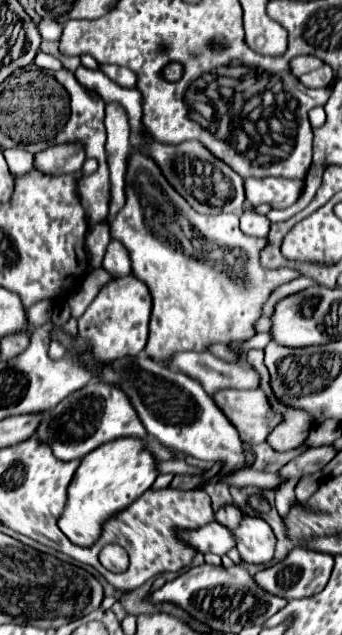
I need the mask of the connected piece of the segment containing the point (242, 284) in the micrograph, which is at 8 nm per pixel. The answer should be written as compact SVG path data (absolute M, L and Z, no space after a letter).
M136 148L128 154L126 168L126 204L110 222L110 236L130 252L132 274L142 280L152 294L152 318L150 318L150 338L146 344L146 354L154 360L166 362L174 352L194 350L204 352L214 342L230 344L234 340L248 340L254 336L254 322L260 318L260 308L270 296L270 292L288 280L298 278L294 270L264 270L258 262L258 252L266 246L266 238L252 238L240 232L236 214L202 216L194 212L170 188L170 182L162 176L162 170L150 156L144 156Z

